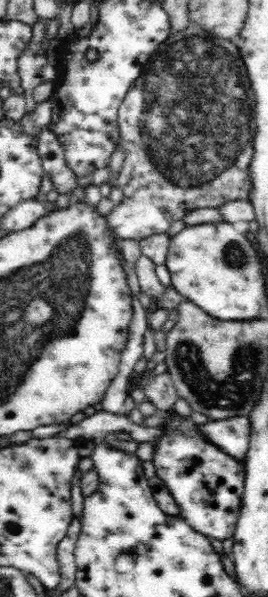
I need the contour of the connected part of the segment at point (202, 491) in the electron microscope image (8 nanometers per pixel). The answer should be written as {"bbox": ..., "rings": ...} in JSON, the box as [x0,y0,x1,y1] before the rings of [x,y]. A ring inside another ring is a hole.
{"bbox":[151,416,246,541],"rings":[[[183,416],[167,422],[163,426],[165,436],[152,443],[155,454],[151,462],[181,507],[180,518],[210,540],[216,538],[223,541],[233,536],[237,524],[246,470],[243,462],[235,460],[198,436],[197,422],[198,419]]]}

